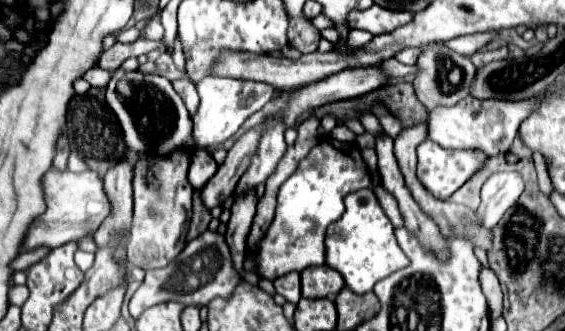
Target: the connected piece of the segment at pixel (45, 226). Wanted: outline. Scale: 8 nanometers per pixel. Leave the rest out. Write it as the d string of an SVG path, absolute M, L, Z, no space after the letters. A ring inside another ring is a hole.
M50 168L42 178L42 188L46 198L46 212L34 218L34 222L28 226L22 252L36 250L40 246L56 248L70 240L80 240L82 236L96 232L110 212L110 206L102 188L102 180L92 170L74 174L68 170L60 172L56 168Z

